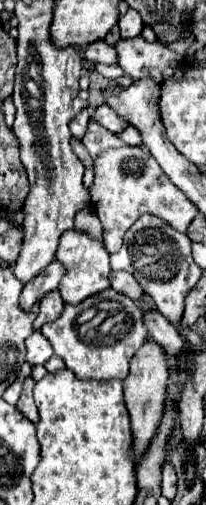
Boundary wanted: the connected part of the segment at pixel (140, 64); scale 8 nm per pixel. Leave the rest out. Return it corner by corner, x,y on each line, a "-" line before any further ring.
141,36
131,40
119,40
117,42
119,52
119,66
131,80
143,80
151,78
157,84
163,84
163,80
171,78
171,72
181,64
181,56
159,42
145,42

